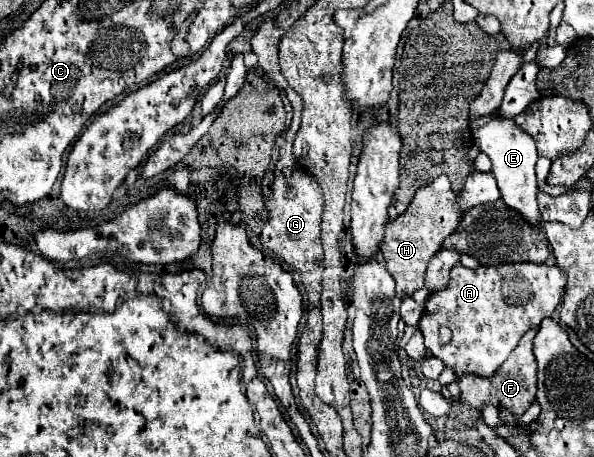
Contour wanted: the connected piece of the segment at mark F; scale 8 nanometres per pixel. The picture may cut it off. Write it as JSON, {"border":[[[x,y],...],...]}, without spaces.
{"border":[[[537,328],[529,330],[519,346],[511,352],[511,356],[501,364],[501,368],[489,378],[477,378],[477,374],[463,374],[459,378],[461,398],[475,410],[481,412],[485,404],[495,404],[499,410],[509,410],[517,420],[525,414],[525,410],[537,398],[537,360],[533,356],[533,338],[537,336]]]}

